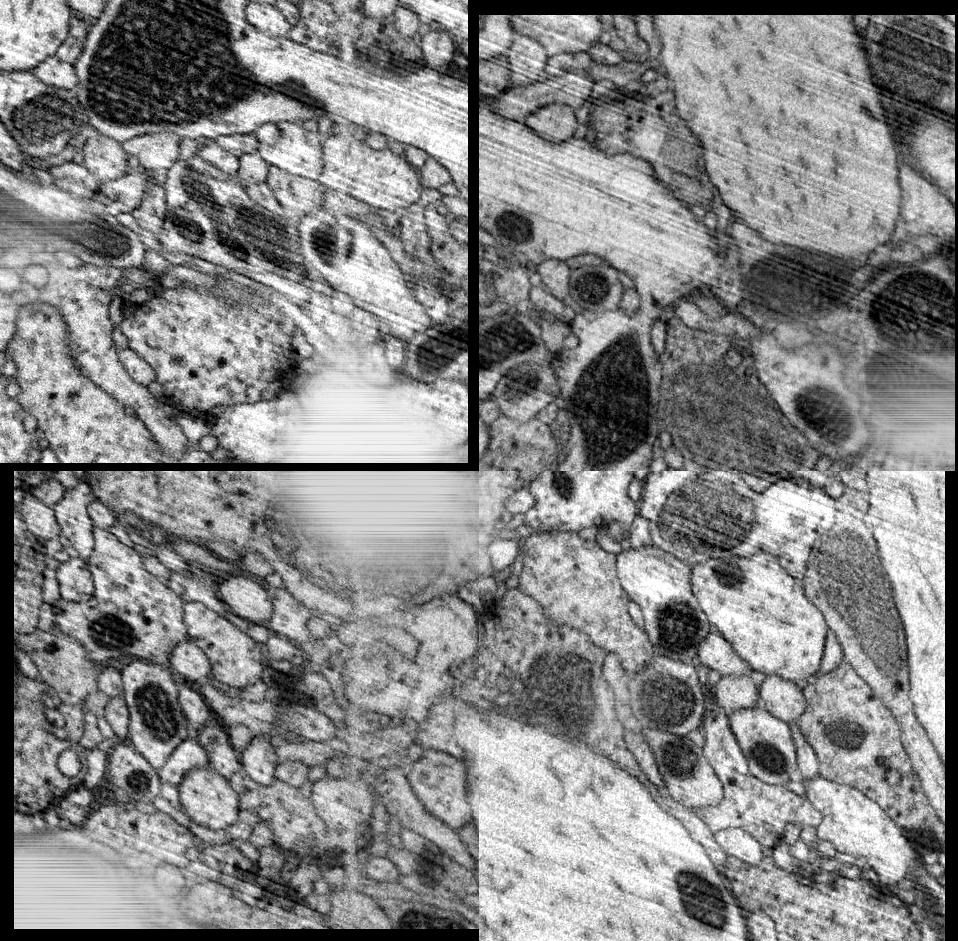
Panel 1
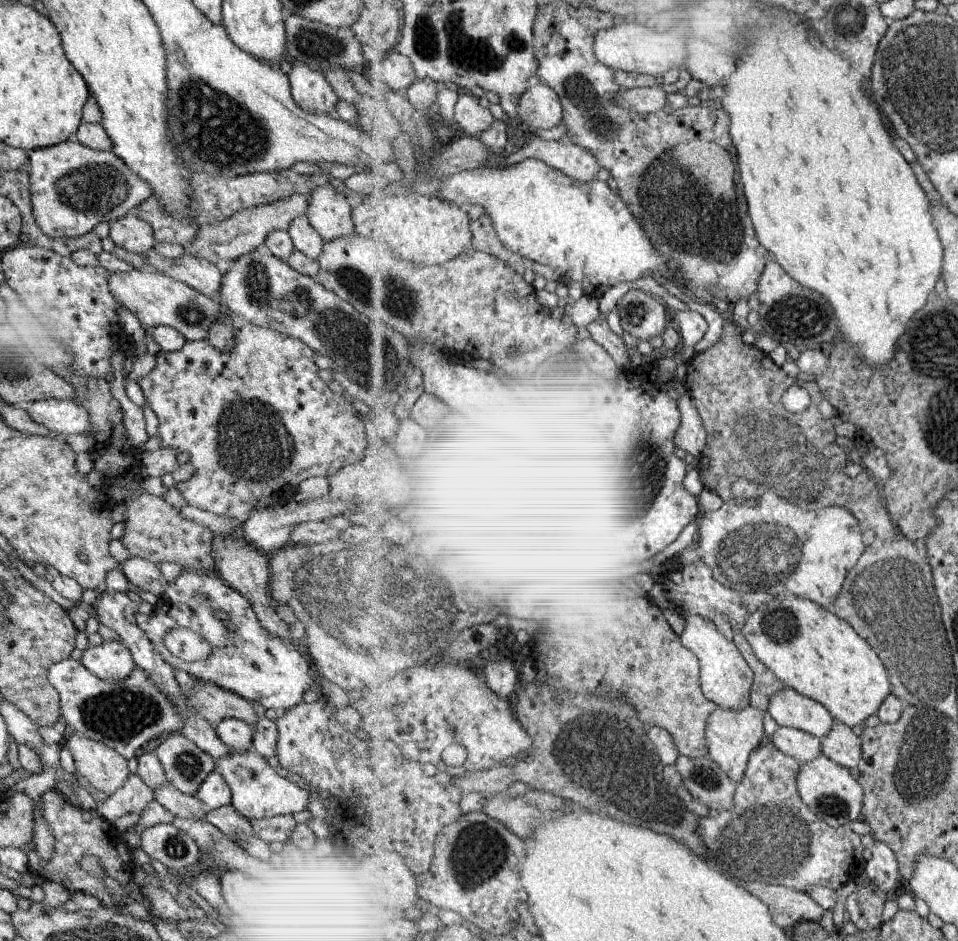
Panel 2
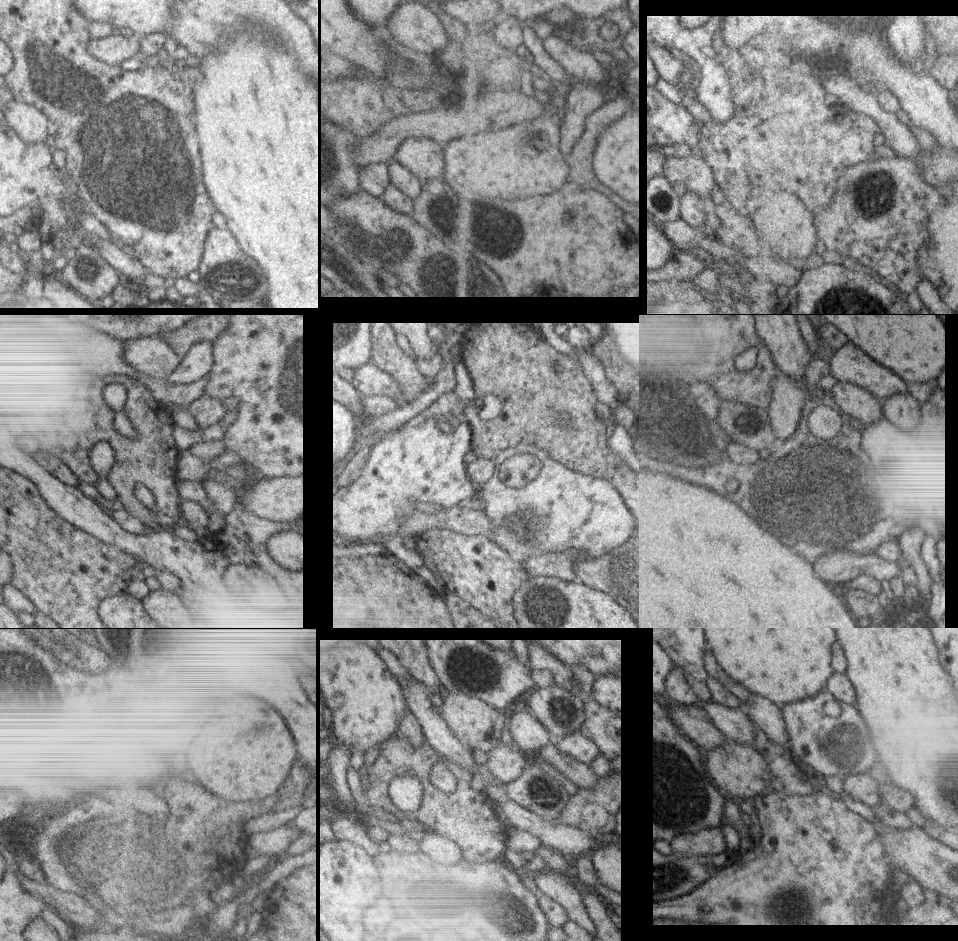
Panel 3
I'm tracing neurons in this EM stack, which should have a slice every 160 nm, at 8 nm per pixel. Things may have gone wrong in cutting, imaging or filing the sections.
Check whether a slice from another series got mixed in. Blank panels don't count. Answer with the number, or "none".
none

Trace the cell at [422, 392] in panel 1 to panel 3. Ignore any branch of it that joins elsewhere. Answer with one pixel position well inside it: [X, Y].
[247, 750]

